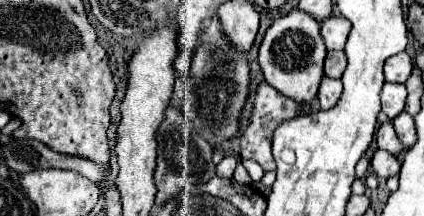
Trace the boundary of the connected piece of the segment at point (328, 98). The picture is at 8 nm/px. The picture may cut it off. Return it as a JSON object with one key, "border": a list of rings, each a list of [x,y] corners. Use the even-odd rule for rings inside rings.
{"border":[[[325,77],[321,81],[321,87],[319,87],[319,103],[321,103],[321,109],[331,109],[339,97],[341,97],[341,91],[343,91],[343,85],[341,85],[341,79],[331,79],[331,77]]]}

